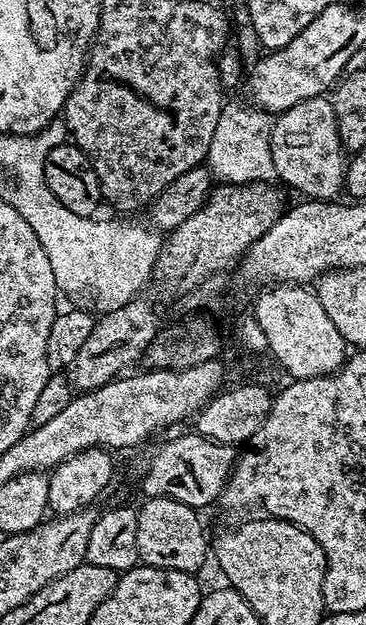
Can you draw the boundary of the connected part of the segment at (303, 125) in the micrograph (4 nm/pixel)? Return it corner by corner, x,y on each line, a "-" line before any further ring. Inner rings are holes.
326,96
305,99
293,107
289,107
285,112
278,114
274,118
271,128
271,150
273,151
276,178
288,190
290,190
289,188
296,189
297,192
303,193
299,195
304,198
317,201
329,201
338,198
340,196
339,192
341,194
344,192
349,161
345,156
345,150
339,138
335,106

